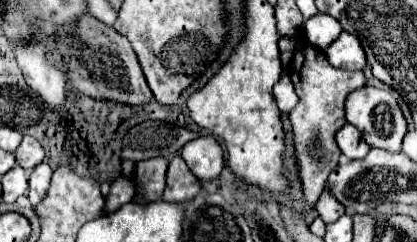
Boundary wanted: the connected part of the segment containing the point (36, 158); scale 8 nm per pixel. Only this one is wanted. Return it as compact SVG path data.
M26 135L22 139L22 143L20 143L20 147L16 149L16 163L20 167L24 167L26 171L32 171L42 161L44 161L44 149L42 149L42 145L34 137Z

